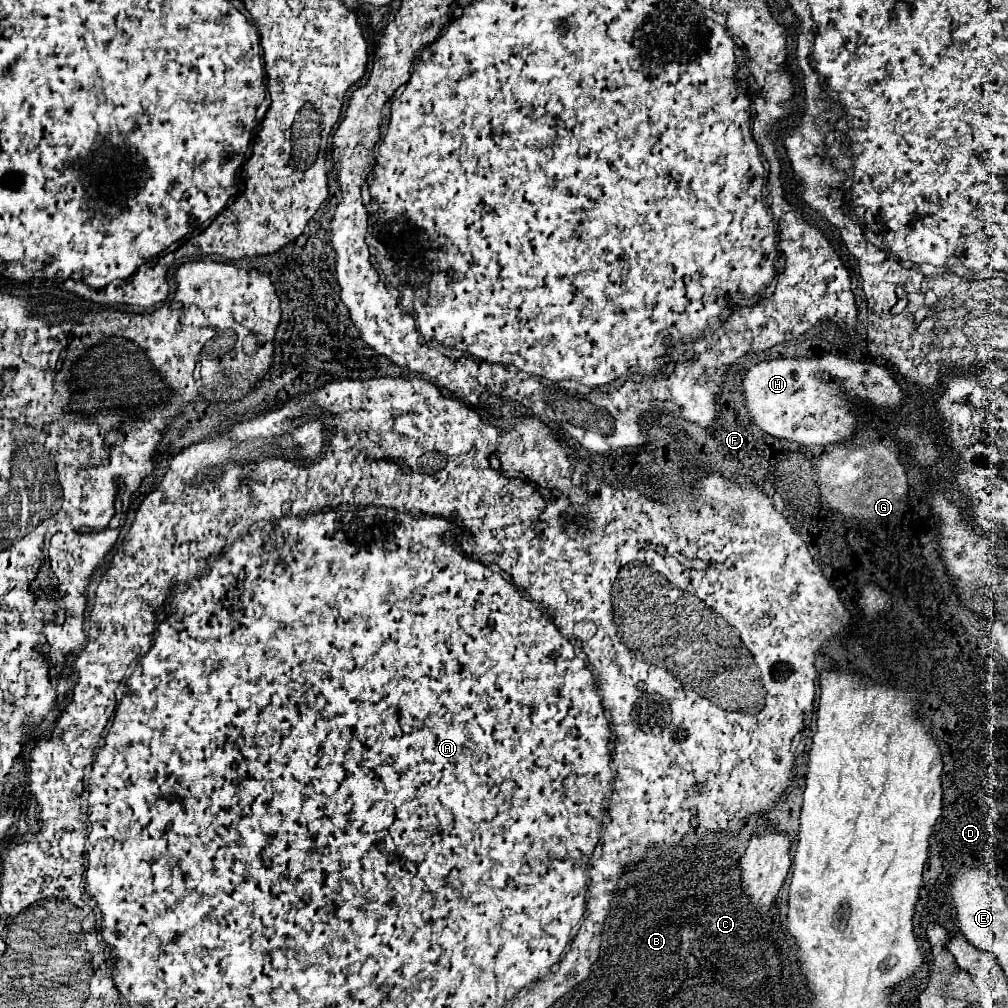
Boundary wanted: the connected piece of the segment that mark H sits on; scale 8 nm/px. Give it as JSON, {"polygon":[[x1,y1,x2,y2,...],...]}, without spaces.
{"polygon":[[824,354,822,358,776,358,758,362,744,372,742,394,746,396,746,412,754,426,772,438,792,440,800,446,848,440,856,426,856,418,850,412,850,402,856,398,870,400,880,408,894,408,902,404,904,398,892,372,884,366,854,362,834,354]]}

